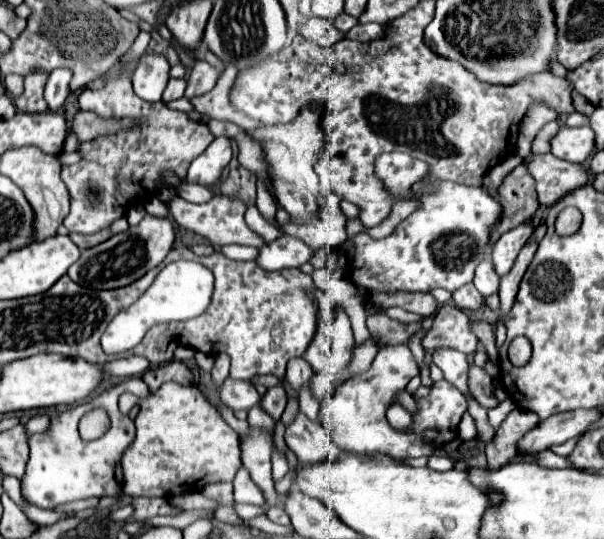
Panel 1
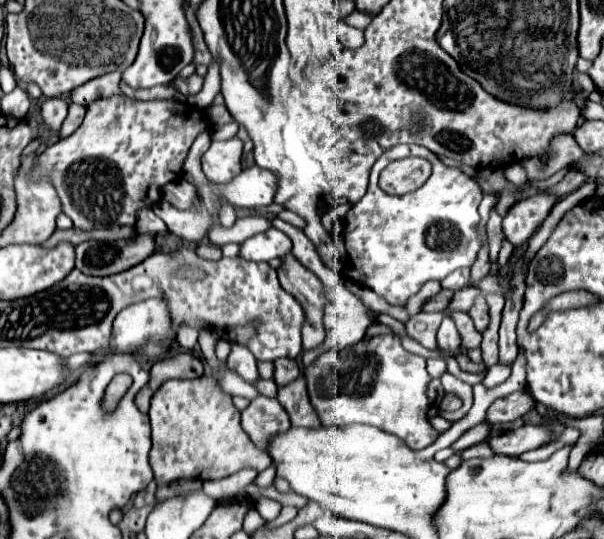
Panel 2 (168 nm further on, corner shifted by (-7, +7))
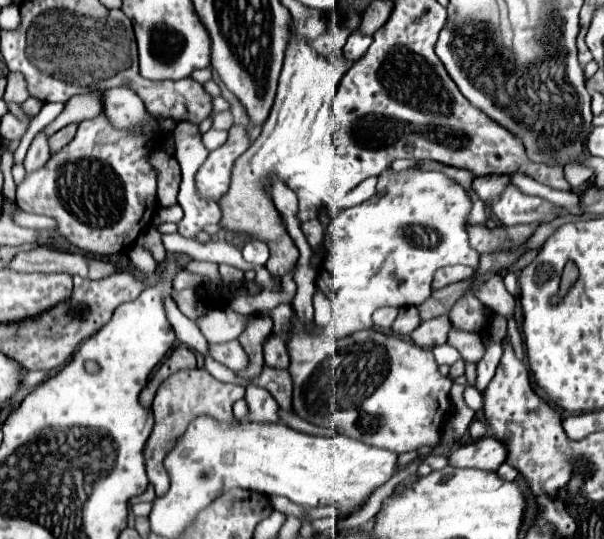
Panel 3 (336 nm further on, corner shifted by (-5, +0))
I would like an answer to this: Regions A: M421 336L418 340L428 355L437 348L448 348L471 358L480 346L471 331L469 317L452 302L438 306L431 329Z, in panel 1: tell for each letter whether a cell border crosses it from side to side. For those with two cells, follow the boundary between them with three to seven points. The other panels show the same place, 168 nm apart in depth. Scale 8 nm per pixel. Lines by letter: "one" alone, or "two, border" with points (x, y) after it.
A: one

